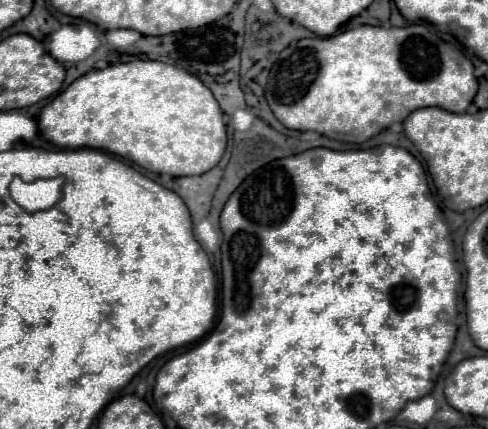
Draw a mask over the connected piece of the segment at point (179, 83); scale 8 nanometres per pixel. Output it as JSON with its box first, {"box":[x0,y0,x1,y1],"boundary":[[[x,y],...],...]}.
{"box":[37,61,227,177],"boundary":[[[131,61],[89,71],[43,107],[37,125],[41,135],[57,147],[107,151],[129,159],[147,171],[167,173],[171,177],[207,173],[219,163],[227,147],[223,111],[213,93],[195,75],[161,61]]]}

